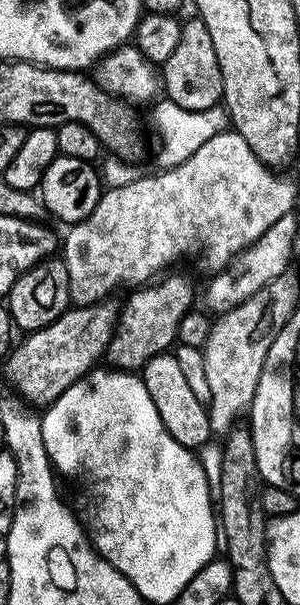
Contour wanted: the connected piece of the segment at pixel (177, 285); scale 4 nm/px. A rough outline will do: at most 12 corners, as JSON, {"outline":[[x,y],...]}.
{"outline":[[184,275],[141,286],[123,300],[106,352],[139,372],[177,342],[194,307]]}

